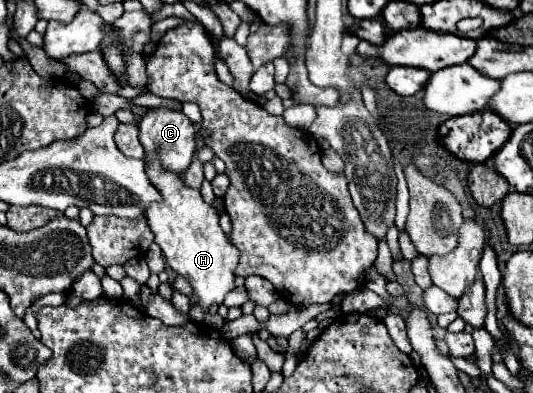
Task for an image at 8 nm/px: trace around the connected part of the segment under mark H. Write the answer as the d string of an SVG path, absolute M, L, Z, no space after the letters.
M145 160L145 170L149 180L163 194L161 204L151 204L147 208L147 222L155 234L155 242L163 250L169 266L183 276L197 296L197 302L191 302L189 316L193 322L205 322L205 312L217 304L223 304L223 298L235 290L235 268L239 264L239 250L219 226L219 214L209 206L201 192L183 184L181 176L173 172L163 172L159 162Z

